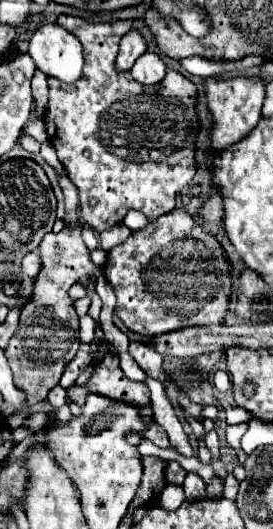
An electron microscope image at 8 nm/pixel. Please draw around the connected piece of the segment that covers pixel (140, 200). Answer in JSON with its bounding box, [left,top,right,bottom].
[44,16,198,232]

